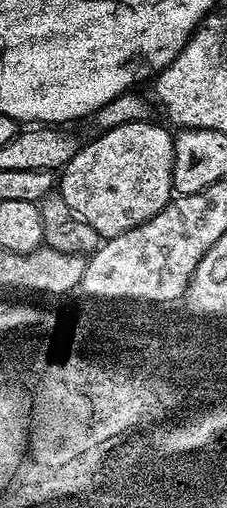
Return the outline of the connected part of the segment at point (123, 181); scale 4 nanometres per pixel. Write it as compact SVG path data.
M157 120L149 121L129 121L120 127L112 127L111 129L99 132L95 141L83 144L77 151L76 155L72 155L72 159L60 171L60 180L57 182L57 192L61 193L64 203L68 203L68 207L72 207L74 214L84 223L88 223L88 227L92 227L92 231L96 231L99 238L109 239L120 235L124 231L128 231L133 225L139 225L141 221L147 221L152 215L156 215L165 207L172 199L174 193L174 133L171 132L165 124L157 125Z

